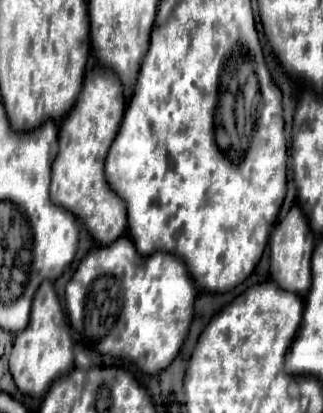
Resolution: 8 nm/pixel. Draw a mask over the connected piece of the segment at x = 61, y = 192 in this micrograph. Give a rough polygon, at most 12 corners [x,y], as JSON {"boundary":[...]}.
{"boundary":[[105,67],[61,123],[53,203],[99,245],[127,231],[105,181],[125,97]]}

